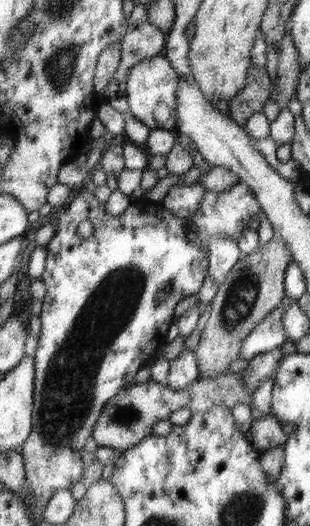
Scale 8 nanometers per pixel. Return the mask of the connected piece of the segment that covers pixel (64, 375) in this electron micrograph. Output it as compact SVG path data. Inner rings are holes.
M239 182L221 192L206 191L201 198L201 206L191 218L179 218L176 214L171 214L168 207L161 204L161 202L149 201L140 195L133 198L129 208L123 214L119 216L107 216L105 214L104 203L99 202L95 198L94 194L87 191L83 187L75 191L74 196L69 201L69 204L65 204L61 209L56 208L54 213L54 219L57 221L57 228L54 230L54 234L47 244L47 259L45 272L42 274L43 282L47 288L47 295L42 300L42 310L39 314L41 320L41 333L39 334L38 345L35 353L35 365L36 365L36 396L35 396L35 412L32 414L32 433L29 434L28 440L24 441L21 445L22 458L24 461L24 470L26 471L26 482L30 489L30 504L39 510L43 510L48 502L51 501L53 494L56 494L57 490L70 490L81 479L83 474L83 464L79 460L79 450L83 448L83 444L87 441L87 438L91 436L91 430L96 428L96 422L100 418L100 414L104 410L104 405L107 405L116 394L119 394L121 390L129 388L133 385L133 378L137 374L137 370L157 352L157 348L161 348L165 342L165 334L167 334L167 328L171 326L171 320L175 316L175 306L179 300L187 298L192 294L195 294L201 286L203 286L203 280L207 278L207 254L208 244L213 237L217 234L235 235L239 234L241 230L245 230L249 226L250 221L257 220L257 216L260 210L259 199L256 194L253 193L249 186L243 182ZM89 219L93 223L94 233L91 236L83 237L79 232L79 225L81 222ZM189 226L195 226L197 232L197 241L203 242L201 246L197 246L195 242L189 240L187 236L187 228ZM157 292L165 292L165 300L156 302L155 296Z

